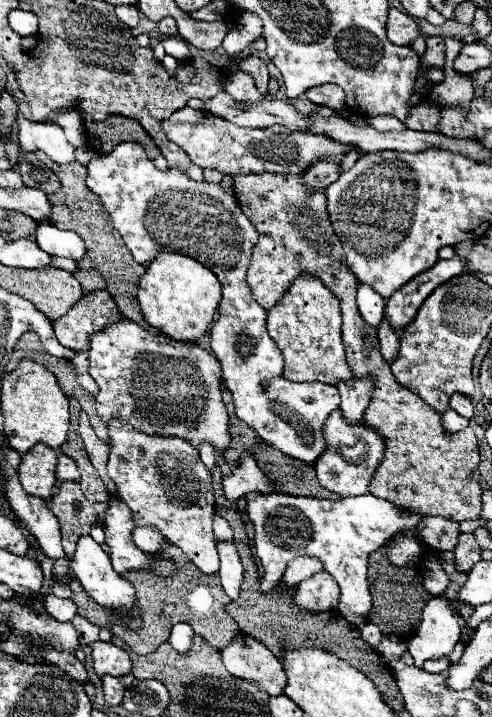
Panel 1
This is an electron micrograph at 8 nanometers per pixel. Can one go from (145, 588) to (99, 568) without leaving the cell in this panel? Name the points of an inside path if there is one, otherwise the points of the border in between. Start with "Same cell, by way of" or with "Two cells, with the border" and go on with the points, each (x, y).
Two cells, with the border (122, 575), (123, 578), (127, 579), (136, 590), (135, 598), (137, 606), (135, 606), (135, 610), (133, 610), (132, 613)

